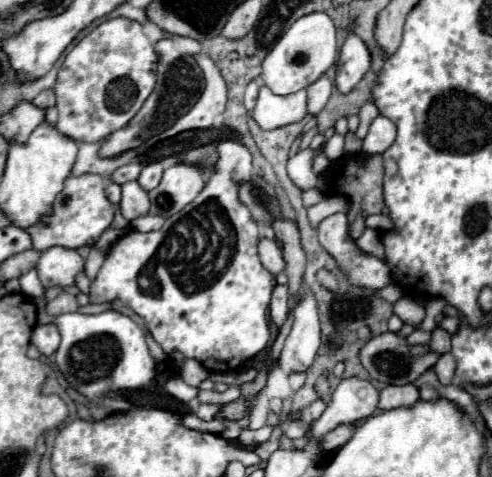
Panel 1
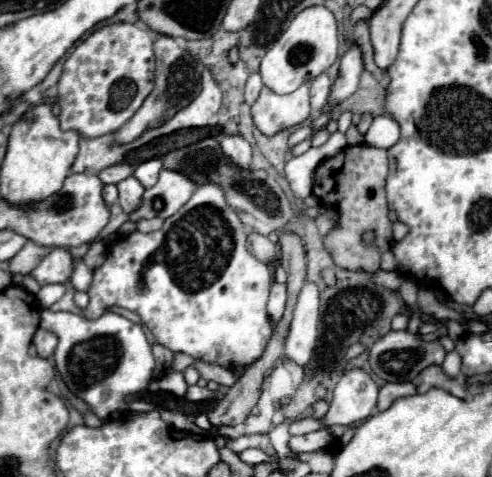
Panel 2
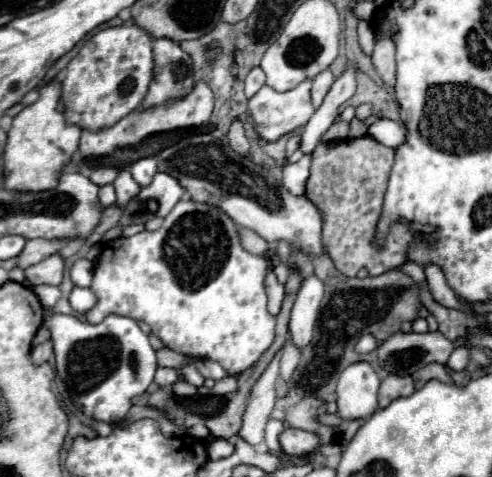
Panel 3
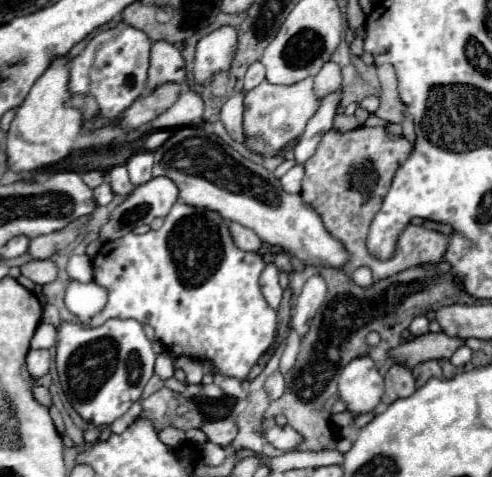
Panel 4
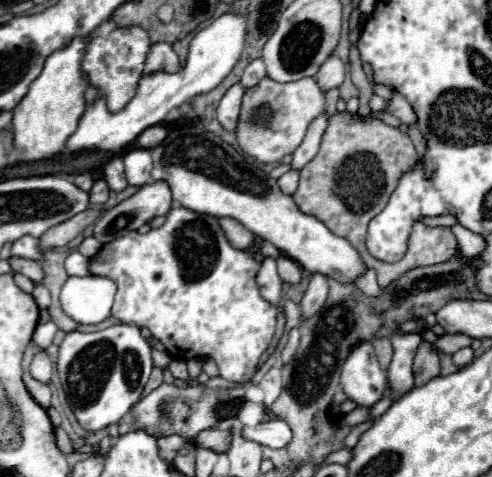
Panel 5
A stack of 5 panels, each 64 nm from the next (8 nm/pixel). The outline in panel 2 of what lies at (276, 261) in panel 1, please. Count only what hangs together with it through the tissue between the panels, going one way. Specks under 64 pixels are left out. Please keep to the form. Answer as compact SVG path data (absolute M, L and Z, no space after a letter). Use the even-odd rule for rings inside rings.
M254 232L248 238L248 242L250 242L250 248L252 248L252 254L258 260L262 260L264 264L276 264L276 246L270 242L270 238Z

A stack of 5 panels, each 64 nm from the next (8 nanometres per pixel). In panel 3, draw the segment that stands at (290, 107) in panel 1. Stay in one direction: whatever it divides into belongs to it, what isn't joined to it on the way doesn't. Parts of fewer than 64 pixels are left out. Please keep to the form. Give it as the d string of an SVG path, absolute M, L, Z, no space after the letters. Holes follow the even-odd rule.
M304 80L294 90L288 90L288 92L276 92L274 88L262 86L258 90L258 94L248 100L248 112L250 112L248 120L254 124L256 132L266 142L274 142L280 136L294 132L296 128L304 126L310 120L310 116L314 114L314 106L310 102L310 80Z

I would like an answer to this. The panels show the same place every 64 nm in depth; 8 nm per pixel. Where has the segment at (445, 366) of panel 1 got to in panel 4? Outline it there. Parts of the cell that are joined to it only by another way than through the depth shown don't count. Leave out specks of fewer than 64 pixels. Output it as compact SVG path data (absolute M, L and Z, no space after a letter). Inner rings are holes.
M460 346L460 348L452 354L450 362L452 362L452 366L462 368L462 366L466 366L466 362L470 362L470 358L472 358L472 350L470 350L468 346Z

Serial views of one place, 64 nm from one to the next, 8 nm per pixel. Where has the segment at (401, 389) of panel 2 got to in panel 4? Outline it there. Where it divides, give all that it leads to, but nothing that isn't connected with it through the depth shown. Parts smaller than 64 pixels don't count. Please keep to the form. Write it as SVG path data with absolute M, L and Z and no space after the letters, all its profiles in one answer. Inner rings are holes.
M396 364L388 370L388 374L384 376L384 396L382 396L382 404L388 406L398 398L408 398L410 394L414 394L416 386L414 386L414 376L412 372L404 372L404 368L396 368Z

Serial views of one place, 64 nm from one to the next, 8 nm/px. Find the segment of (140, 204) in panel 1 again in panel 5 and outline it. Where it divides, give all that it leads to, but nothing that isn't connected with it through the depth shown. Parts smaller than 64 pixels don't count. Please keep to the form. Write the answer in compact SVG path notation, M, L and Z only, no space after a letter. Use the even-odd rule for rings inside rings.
M114 156L106 166L104 166L104 180L108 182L110 190L114 192L122 192L128 188L126 176L124 176L124 164L120 156Z

